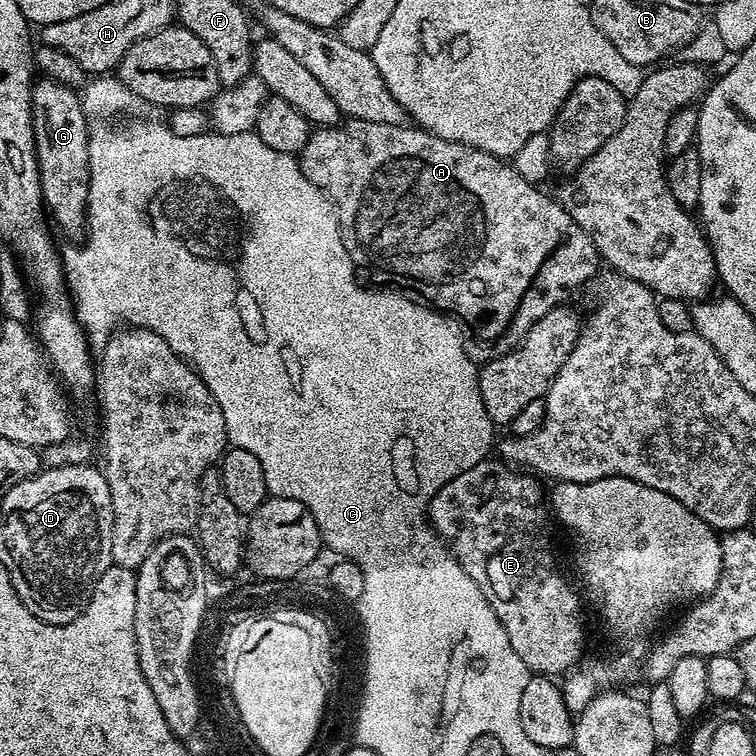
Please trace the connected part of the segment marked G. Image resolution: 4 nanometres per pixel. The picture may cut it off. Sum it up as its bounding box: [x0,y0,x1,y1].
[32,79,90,237]

